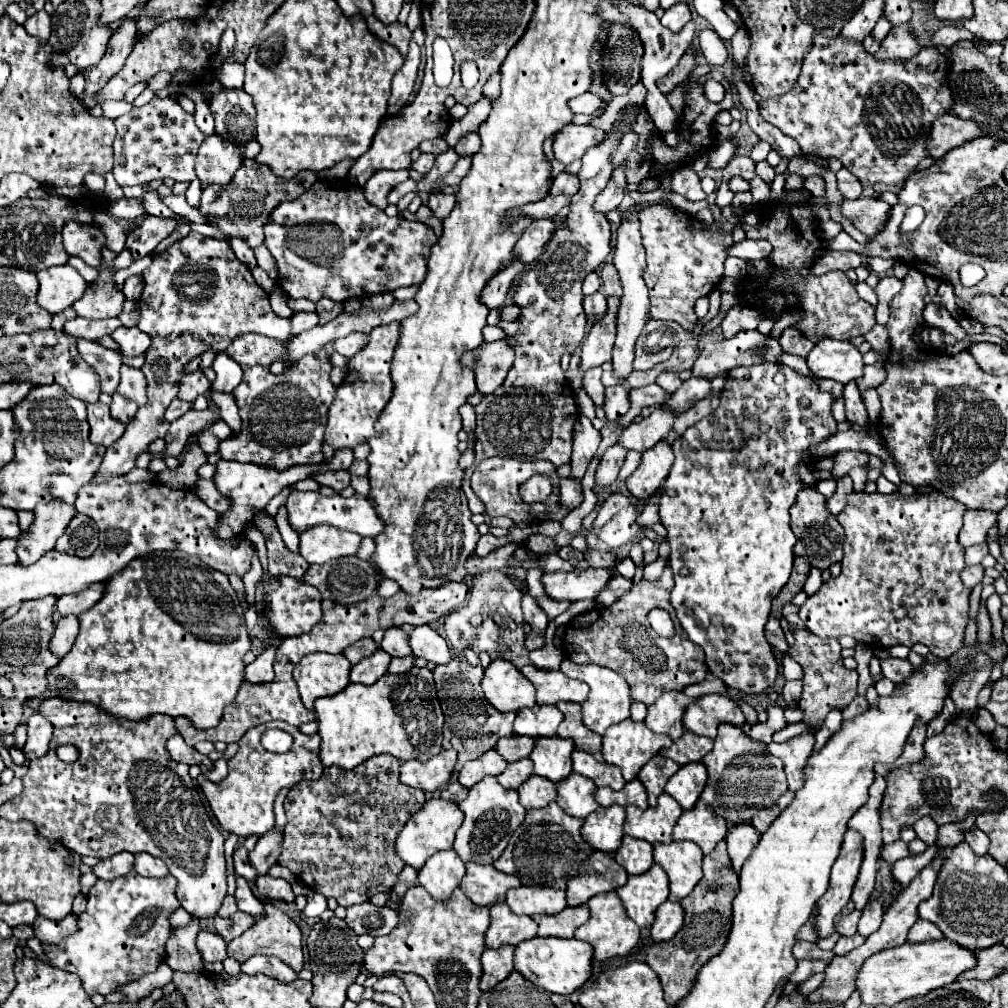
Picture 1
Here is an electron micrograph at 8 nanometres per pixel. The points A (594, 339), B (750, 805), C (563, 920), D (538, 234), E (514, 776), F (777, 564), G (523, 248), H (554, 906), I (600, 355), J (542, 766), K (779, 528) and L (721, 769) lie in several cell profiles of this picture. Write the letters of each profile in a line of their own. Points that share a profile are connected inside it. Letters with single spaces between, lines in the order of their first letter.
A I
B L
C
D G
E
F K
H
J

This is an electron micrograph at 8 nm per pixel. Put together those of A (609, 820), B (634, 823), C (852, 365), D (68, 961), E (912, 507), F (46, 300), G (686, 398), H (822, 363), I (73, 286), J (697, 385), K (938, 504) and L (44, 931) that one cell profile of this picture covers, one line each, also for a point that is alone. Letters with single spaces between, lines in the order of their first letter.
A
B
C H
D
E K
F I
G J
L

